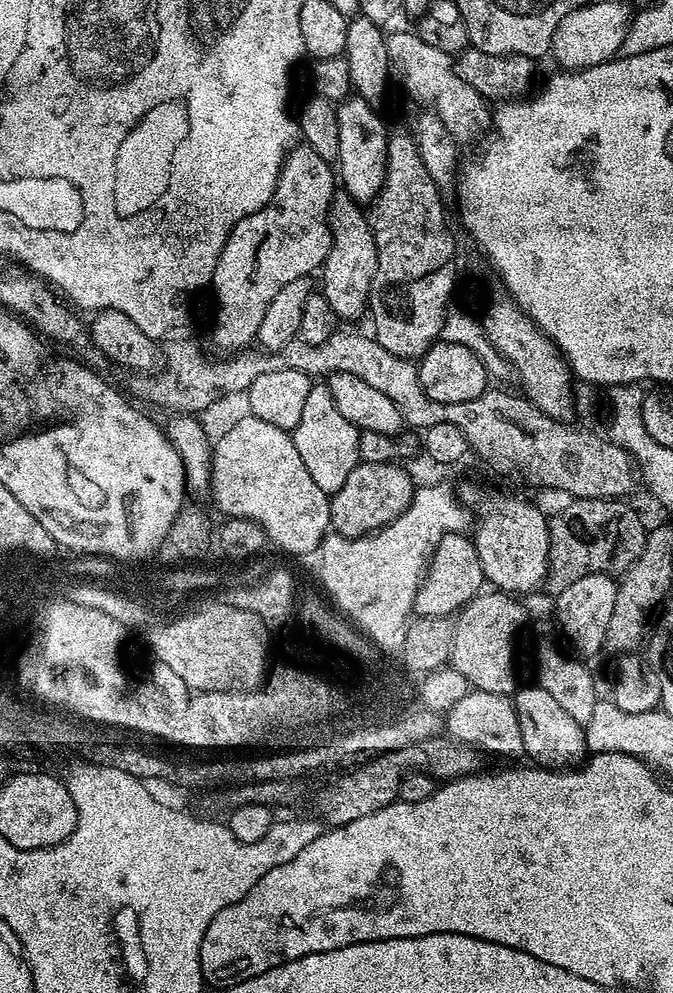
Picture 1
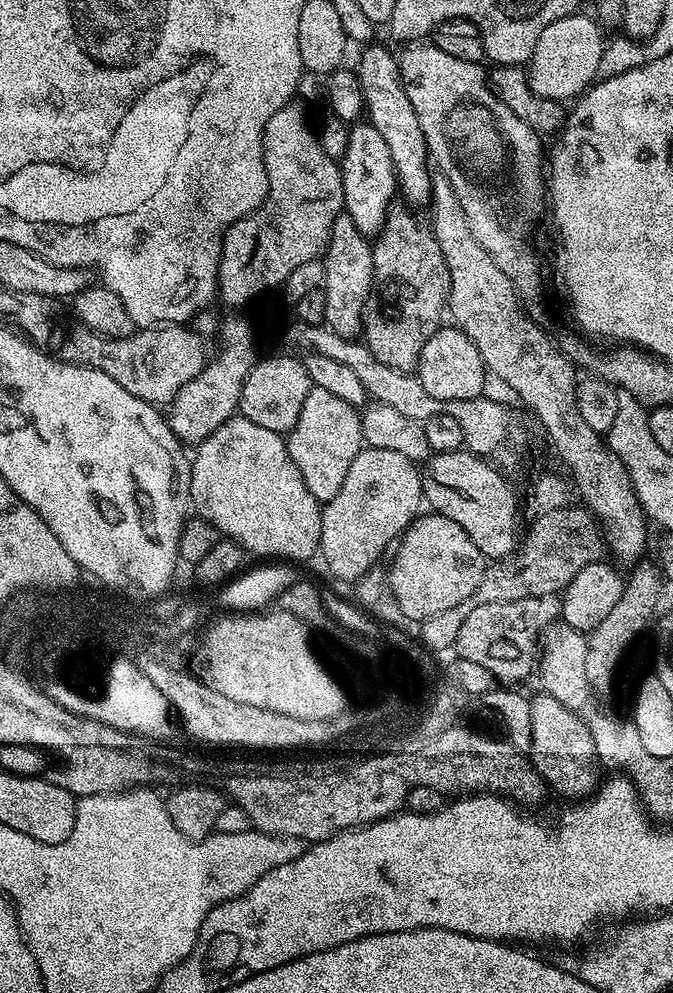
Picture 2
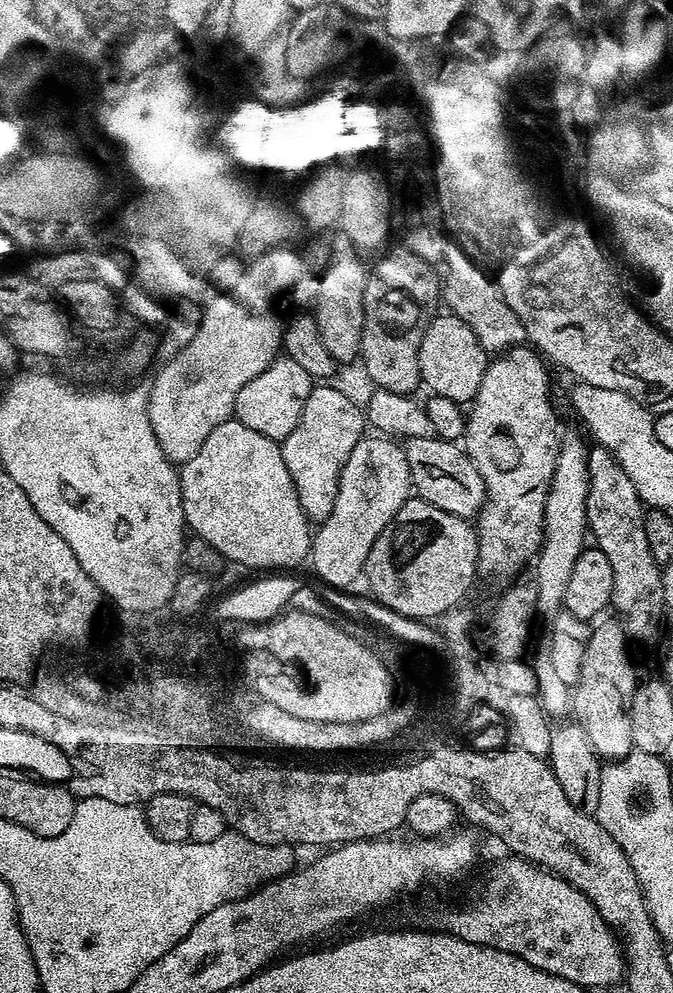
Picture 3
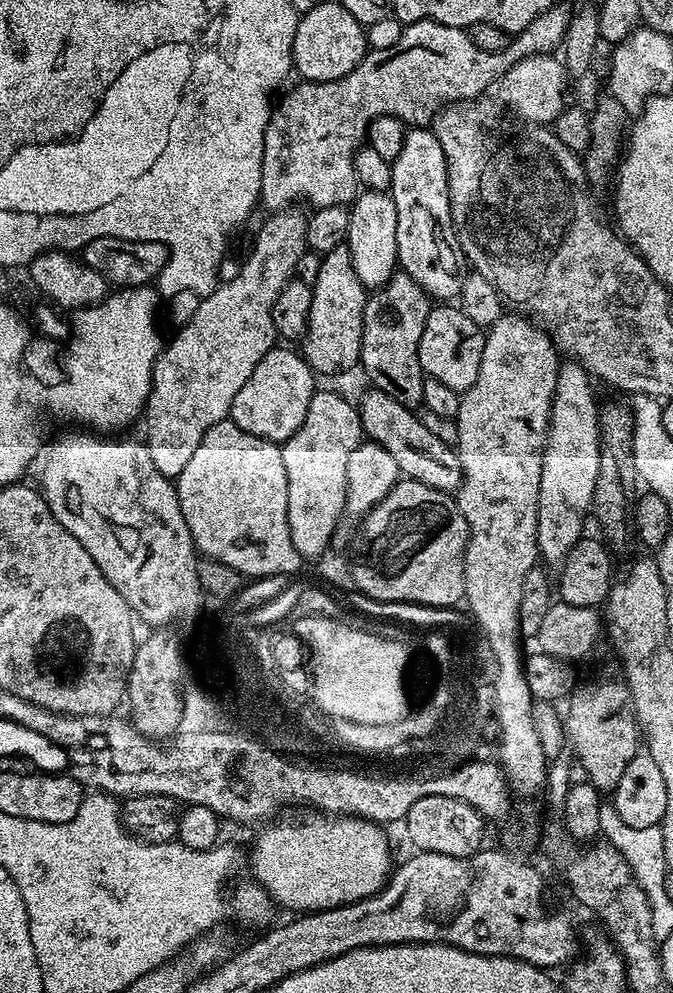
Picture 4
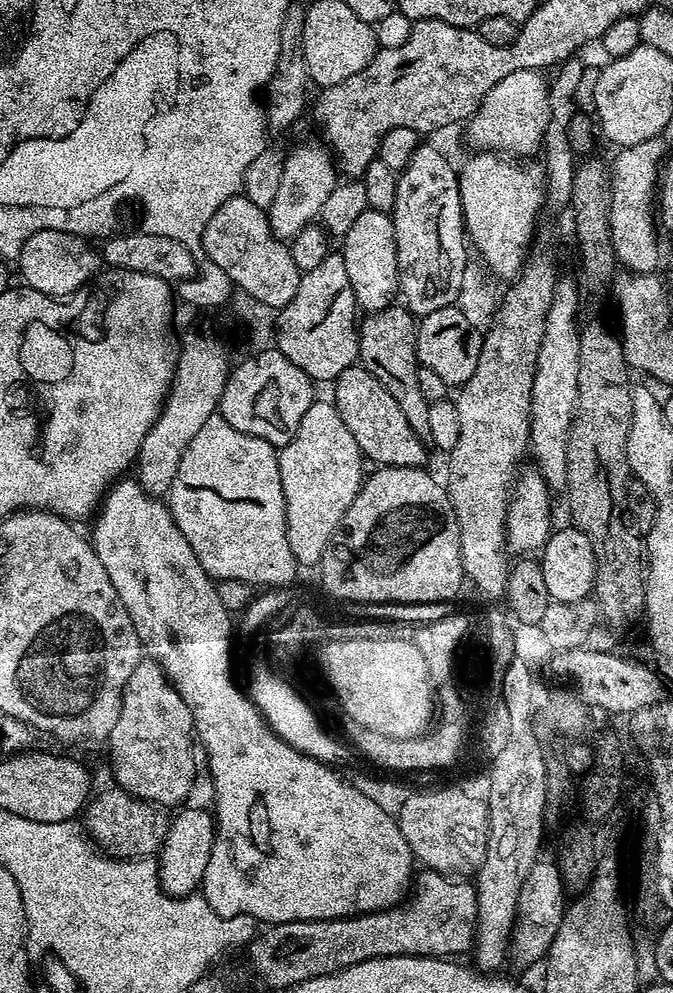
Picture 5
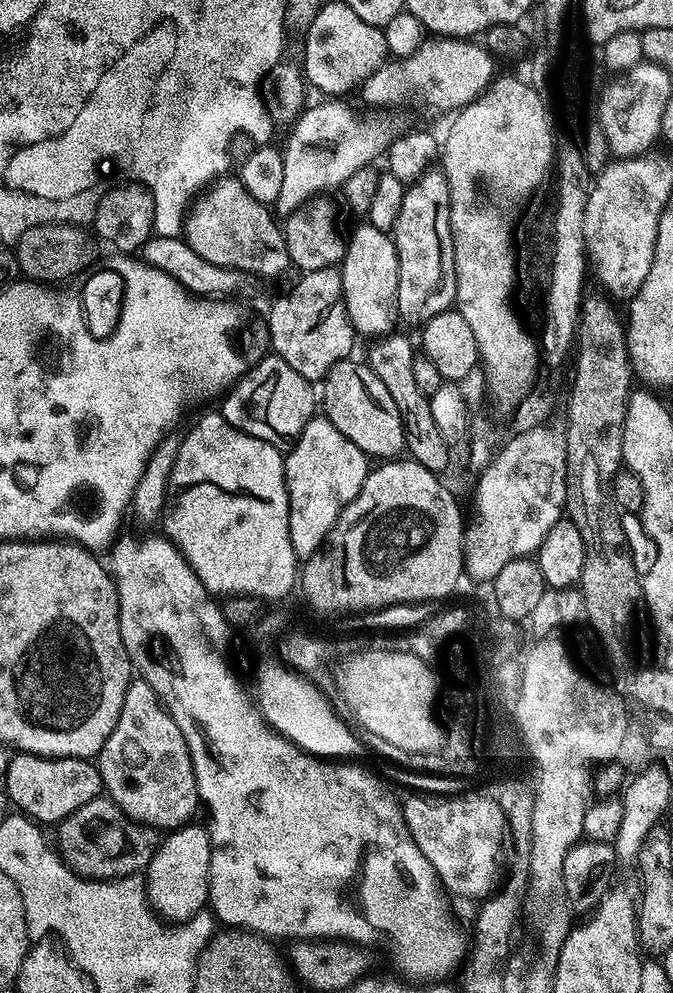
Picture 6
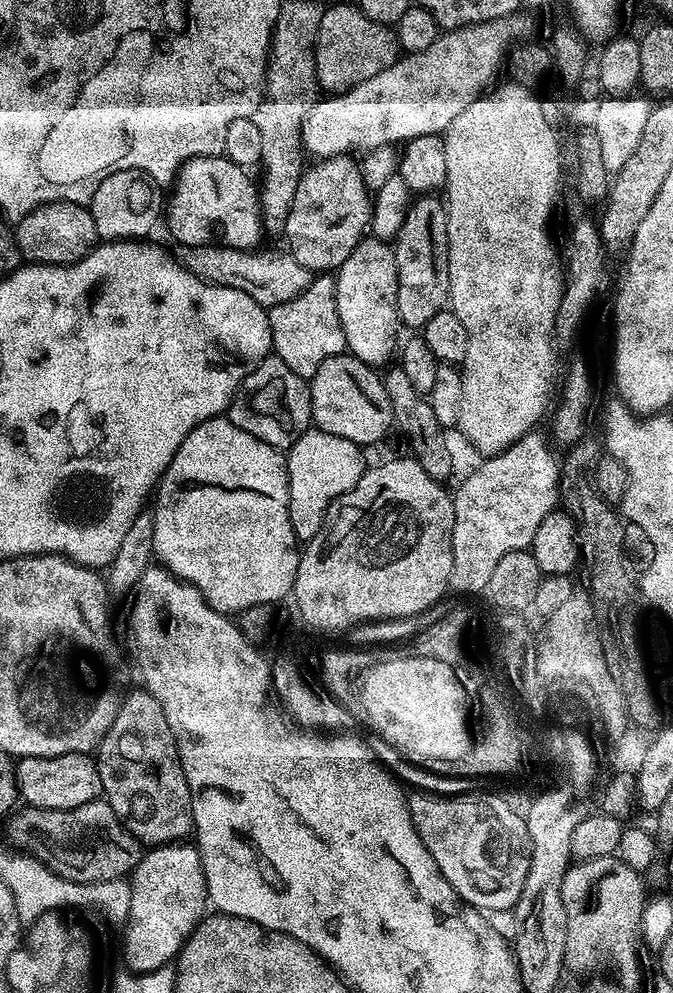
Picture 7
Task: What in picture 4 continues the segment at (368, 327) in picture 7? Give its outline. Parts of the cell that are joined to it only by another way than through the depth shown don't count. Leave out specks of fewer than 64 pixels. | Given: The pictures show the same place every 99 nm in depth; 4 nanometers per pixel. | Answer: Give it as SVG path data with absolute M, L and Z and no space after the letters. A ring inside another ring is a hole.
M361 191L350 205L348 213L348 239L346 247L354 262L354 271L365 289L375 290L397 275L398 210L388 192Z

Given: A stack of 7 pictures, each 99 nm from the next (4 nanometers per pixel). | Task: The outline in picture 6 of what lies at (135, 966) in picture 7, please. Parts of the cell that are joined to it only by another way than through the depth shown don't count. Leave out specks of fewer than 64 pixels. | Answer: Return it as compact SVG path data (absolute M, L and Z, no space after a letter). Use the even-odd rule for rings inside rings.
M189 822L159 841L146 869L146 897L151 911L168 922L183 922L205 911L208 899L208 867L212 843L207 827Z

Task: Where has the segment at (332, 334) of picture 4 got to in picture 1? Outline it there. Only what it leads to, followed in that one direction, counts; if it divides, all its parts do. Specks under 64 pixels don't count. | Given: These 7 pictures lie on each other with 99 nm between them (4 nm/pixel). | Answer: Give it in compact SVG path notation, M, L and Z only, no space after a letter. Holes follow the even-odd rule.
M337 191L328 211L328 228L332 231L332 243L328 245L328 257L322 265L326 302L341 321L356 320L365 315L368 296L372 293L372 279L376 277L376 233L372 231L369 217L362 209L361 201L346 191Z

